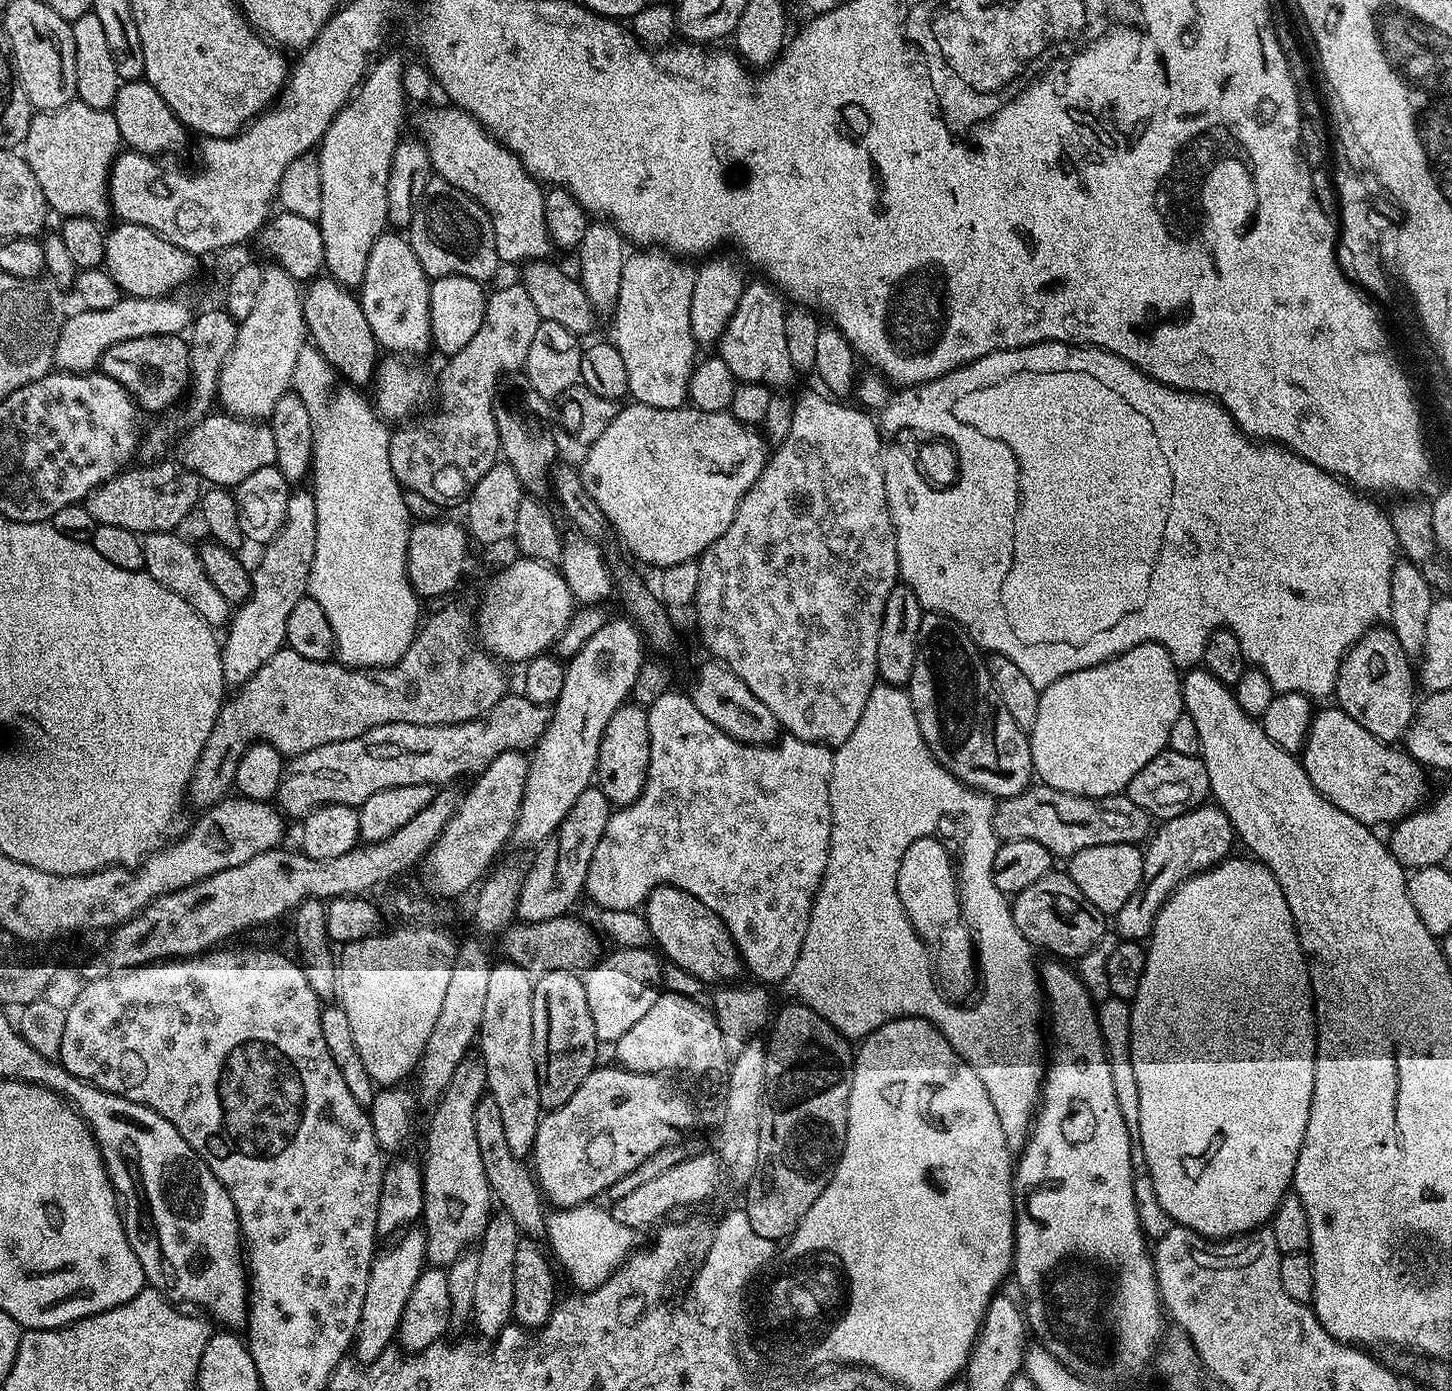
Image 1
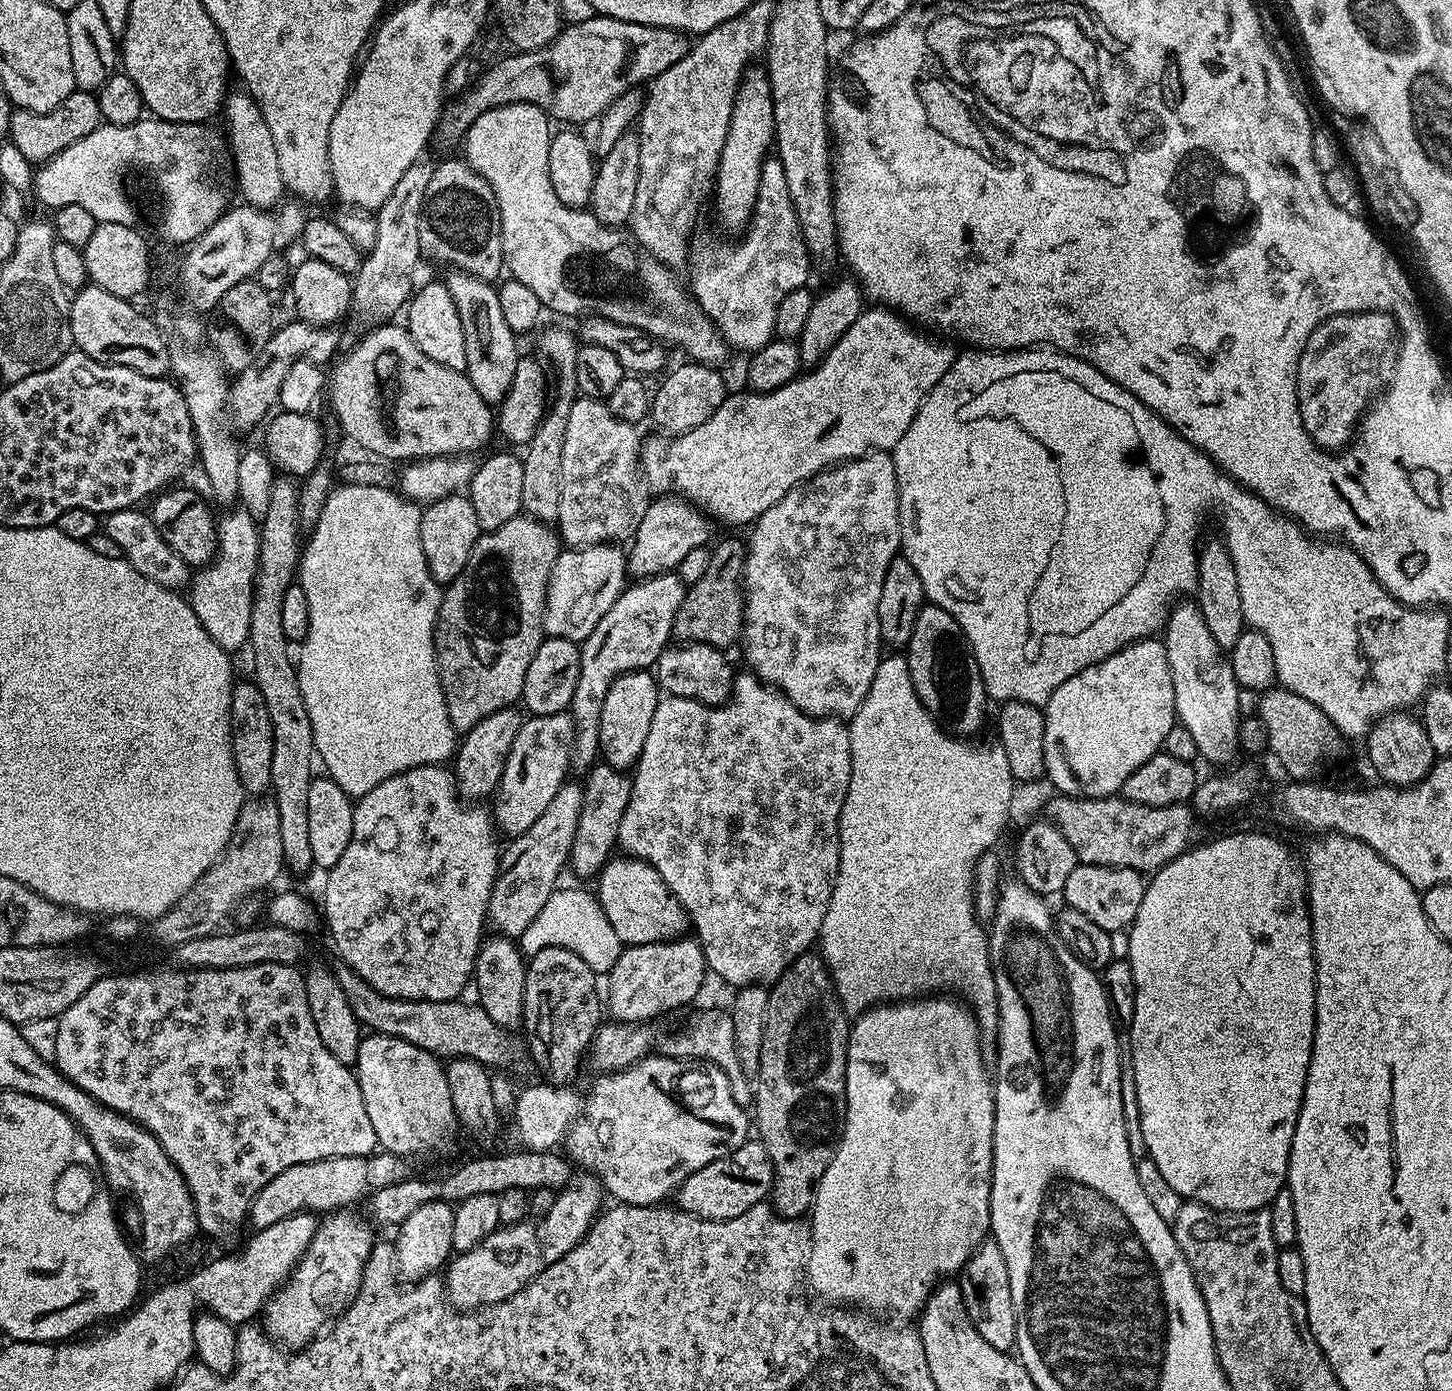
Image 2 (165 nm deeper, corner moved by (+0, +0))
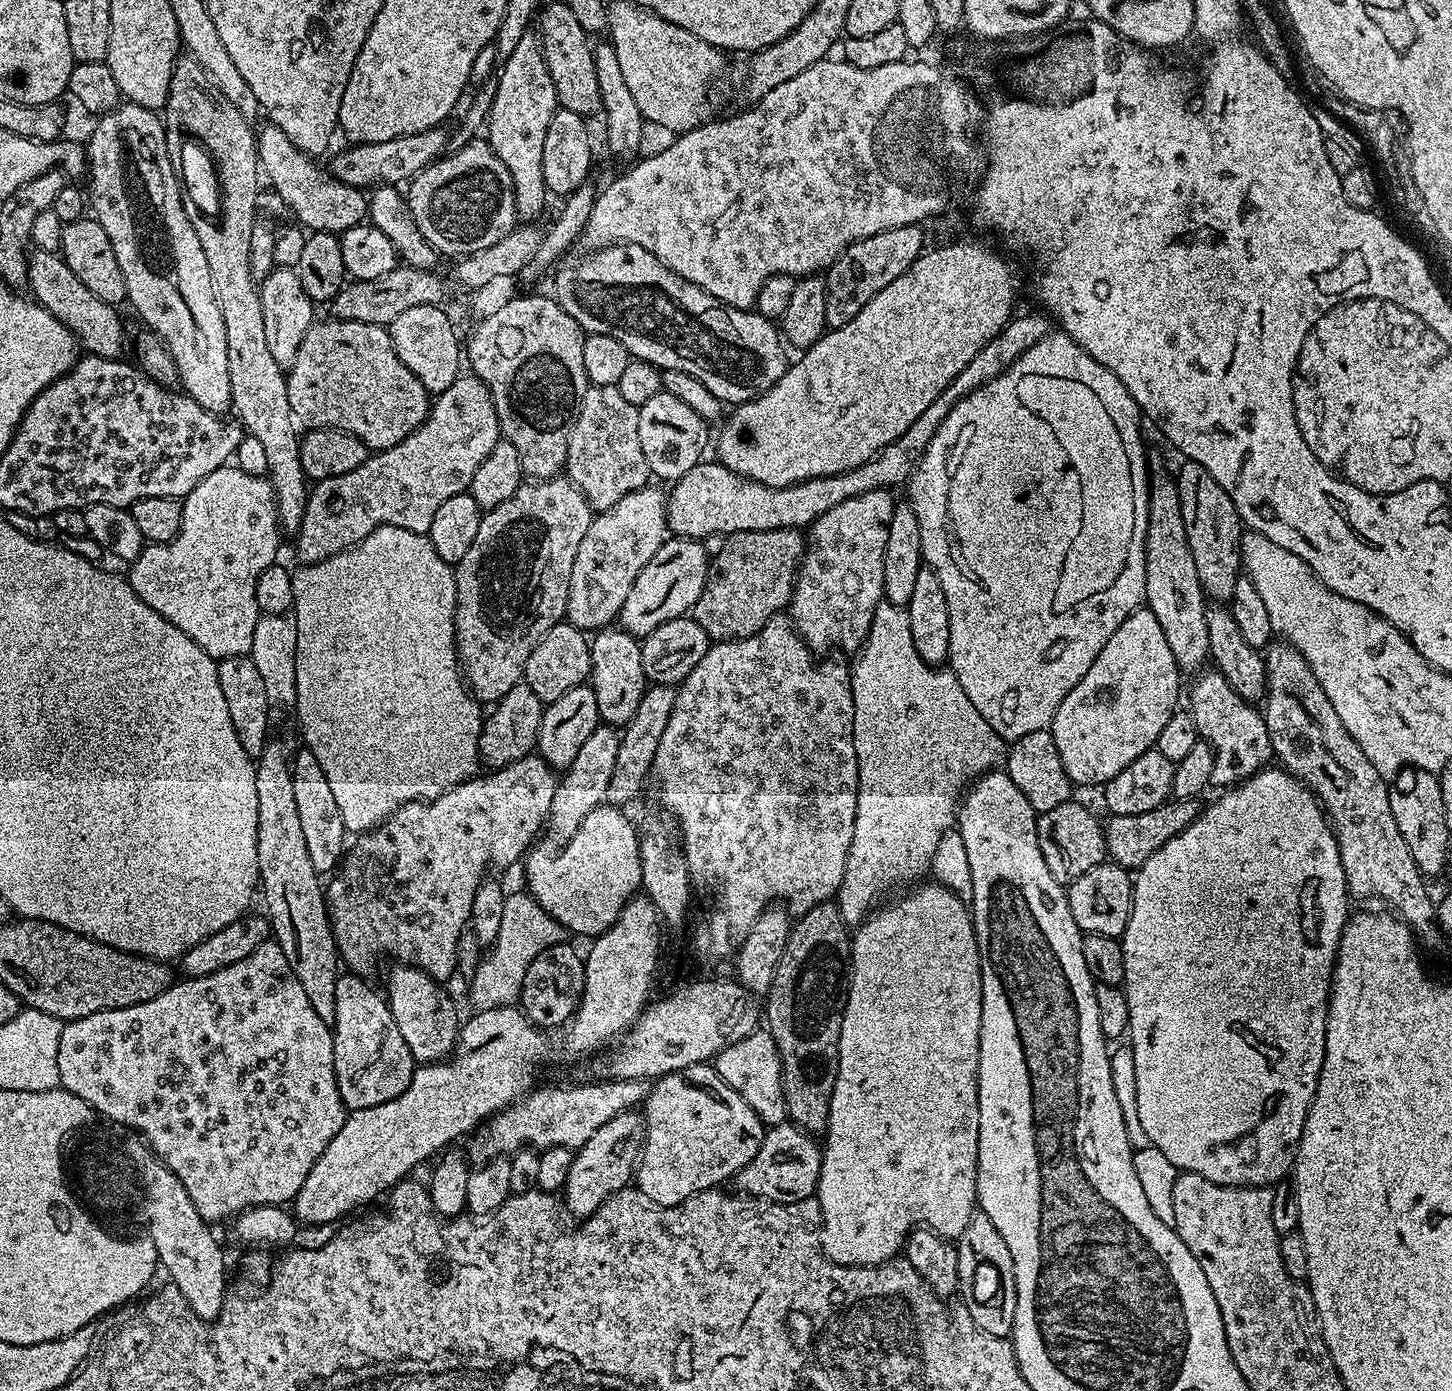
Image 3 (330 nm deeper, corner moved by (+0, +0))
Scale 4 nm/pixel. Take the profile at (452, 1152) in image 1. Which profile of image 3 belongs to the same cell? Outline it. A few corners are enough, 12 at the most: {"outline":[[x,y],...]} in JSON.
{"outline":[[365,977],[334,990],[334,1074],[348,1110],[398,1098],[418,1067]]}

